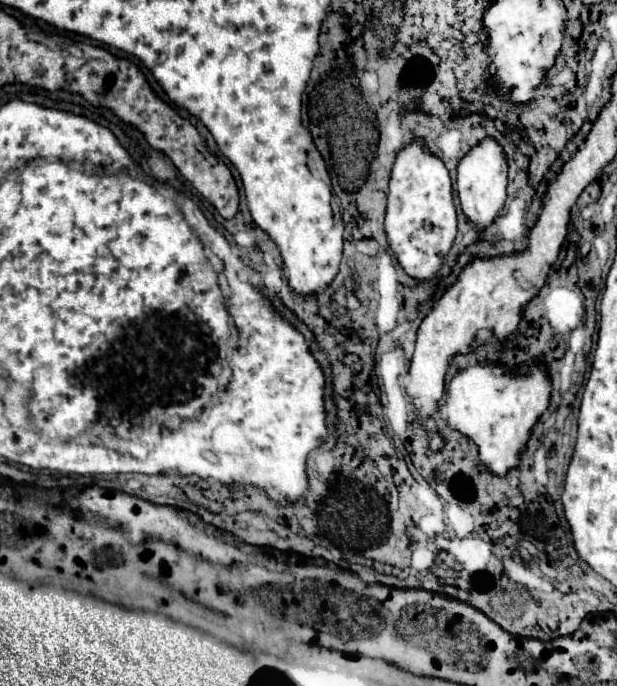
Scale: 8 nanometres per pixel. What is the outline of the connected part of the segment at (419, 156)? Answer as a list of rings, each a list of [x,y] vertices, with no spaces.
[[[412,142],[396,156],[390,178],[384,230],[388,236],[388,246],[398,264],[418,282],[430,282],[452,248],[456,238],[456,208],[450,174],[444,162],[426,152],[424,144],[420,142]]]

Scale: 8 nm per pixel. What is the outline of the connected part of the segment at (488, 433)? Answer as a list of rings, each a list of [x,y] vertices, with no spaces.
[[[526,362],[522,368],[522,376],[510,376],[506,370],[508,370],[508,366],[494,366],[492,368],[486,364],[466,368],[452,378],[450,388],[448,388],[450,394],[444,398],[444,410],[446,410],[448,424],[454,430],[474,438],[474,442],[480,446],[480,462],[486,464],[498,476],[504,476],[508,470],[518,466],[518,462],[520,462],[518,452],[522,452],[526,448],[532,426],[546,412],[548,402],[550,402],[550,390],[552,390],[550,378],[548,378],[546,368],[542,364]]]

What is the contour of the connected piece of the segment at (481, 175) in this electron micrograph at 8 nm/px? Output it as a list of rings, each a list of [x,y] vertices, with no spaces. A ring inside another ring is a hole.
[[[494,138],[482,140],[476,148],[472,148],[458,164],[458,194],[460,194],[460,206],[466,218],[478,226],[478,228],[488,228],[494,224],[498,214],[504,208],[506,202],[506,174],[508,174],[508,164],[504,158],[504,150]]]

